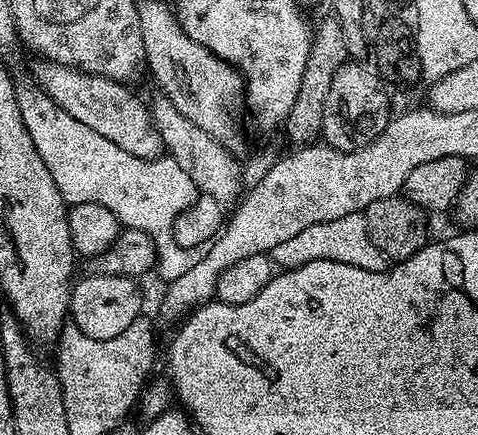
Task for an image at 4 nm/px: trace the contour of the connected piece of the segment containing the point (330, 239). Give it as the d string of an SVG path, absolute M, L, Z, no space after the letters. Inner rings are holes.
M363 213L341 216L338 220L322 224L310 224L310 228L298 232L298 236L278 244L278 248L271 250L270 257L281 271L293 270L314 260L334 260L338 264L354 264L354 268L366 268L370 272L386 270L390 265L389 259L380 253L374 240L370 240L370 232L366 232Z

